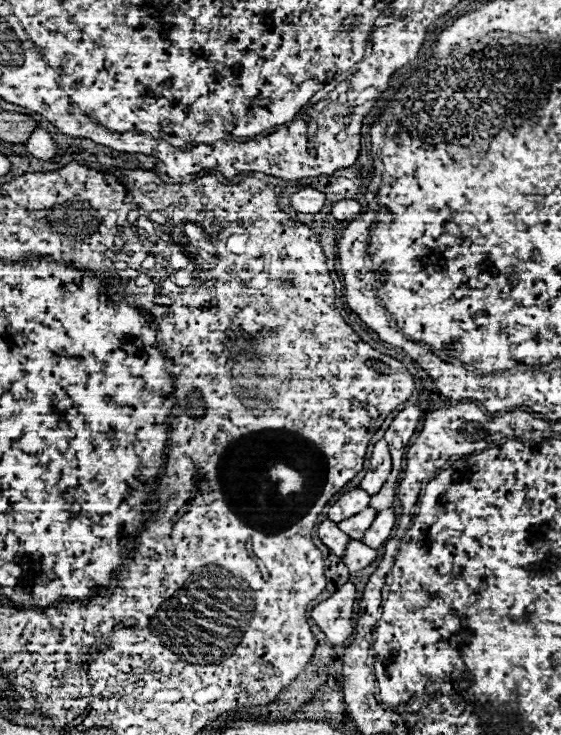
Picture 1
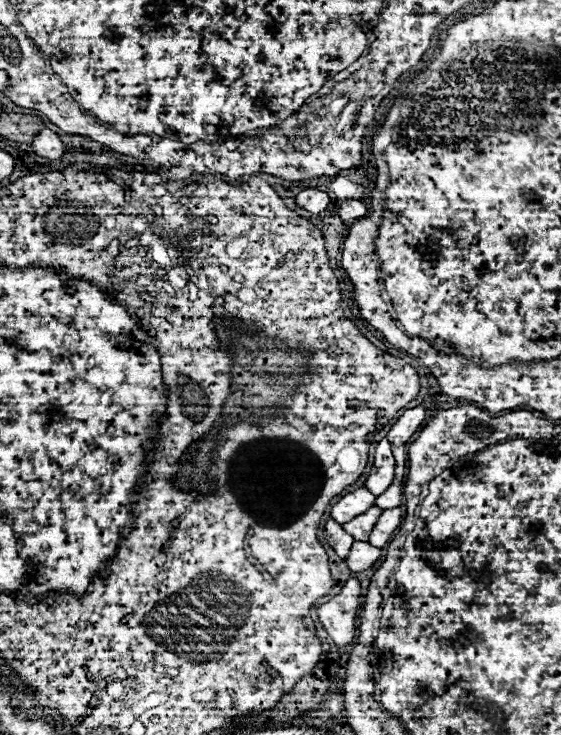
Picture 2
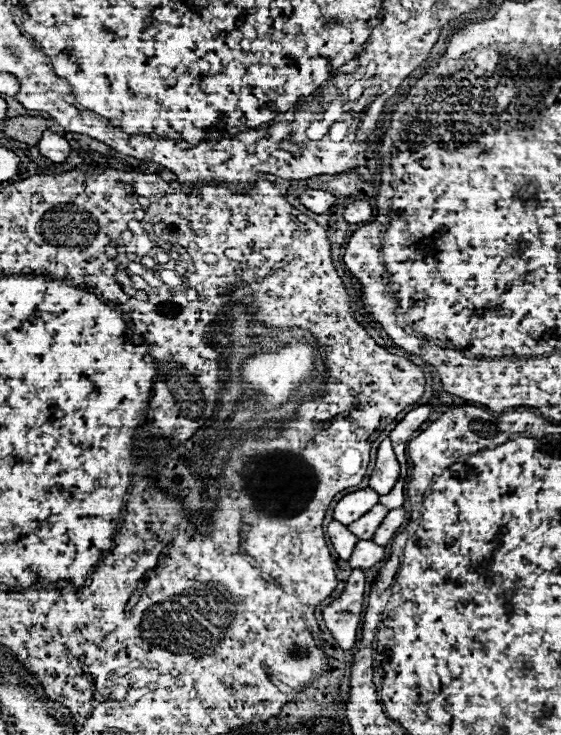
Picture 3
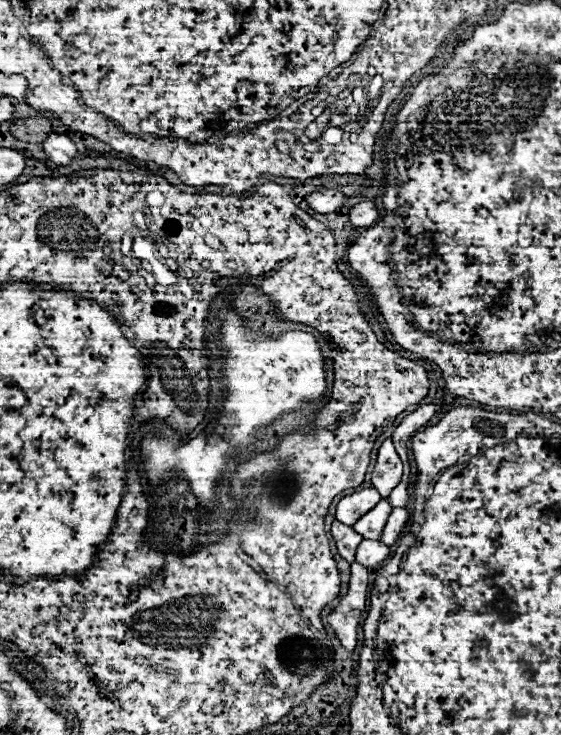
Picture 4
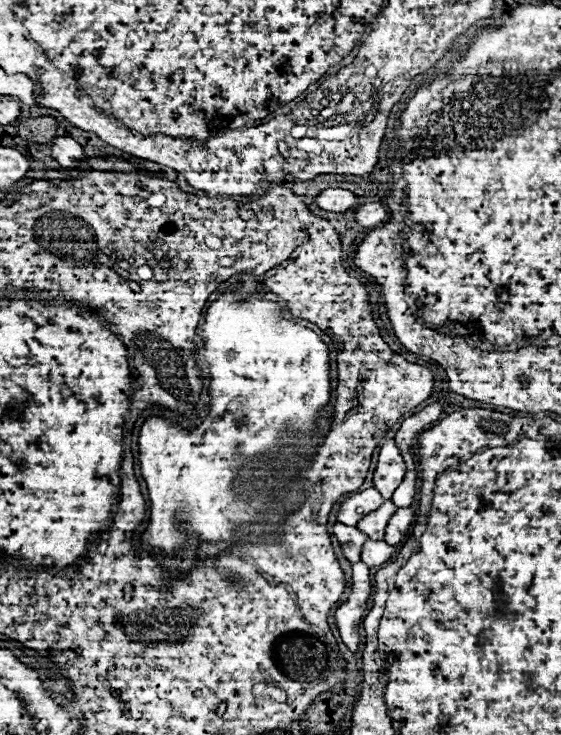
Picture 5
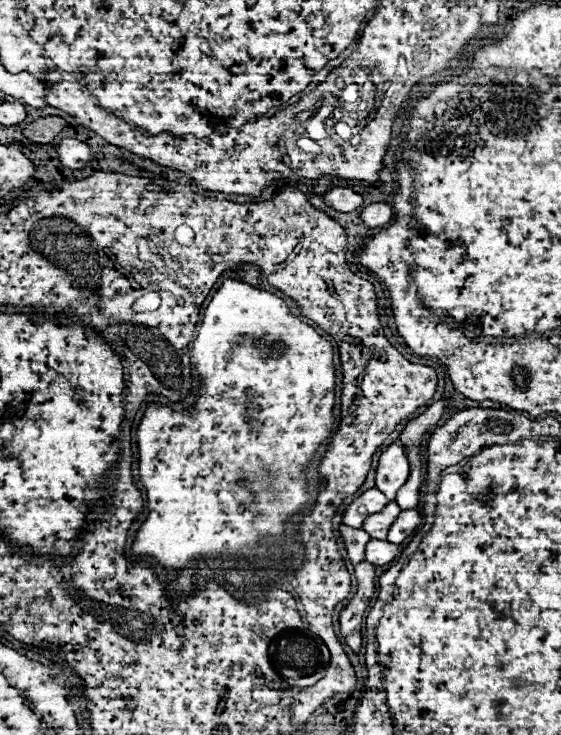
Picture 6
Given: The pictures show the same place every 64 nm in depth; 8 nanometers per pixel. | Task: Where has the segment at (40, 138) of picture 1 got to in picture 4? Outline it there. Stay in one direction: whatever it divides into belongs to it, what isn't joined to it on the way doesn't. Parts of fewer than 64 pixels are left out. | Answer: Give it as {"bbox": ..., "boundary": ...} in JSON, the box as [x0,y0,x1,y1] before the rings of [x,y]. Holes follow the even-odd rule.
{"bbox":[44,134,78,166],"boundary":[[[50,134],[44,142],[44,152],[52,162],[62,166],[68,166],[72,158],[78,154],[76,144],[66,134]]]}

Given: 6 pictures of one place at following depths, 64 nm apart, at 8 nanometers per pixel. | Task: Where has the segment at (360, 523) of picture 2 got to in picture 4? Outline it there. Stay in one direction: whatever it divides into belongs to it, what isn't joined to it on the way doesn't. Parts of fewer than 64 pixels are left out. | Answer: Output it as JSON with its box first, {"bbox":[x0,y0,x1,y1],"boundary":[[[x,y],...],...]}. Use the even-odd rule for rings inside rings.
{"bbox":[352,500,392,540],"boundary":[[[382,500],[382,502],[380,502],[376,508],[372,508],[366,516],[362,516],[362,520],[358,520],[358,524],[354,524],[352,528],[354,528],[358,534],[362,534],[364,538],[378,540],[378,536],[382,536],[382,528],[384,528],[390,512],[392,512],[392,506],[390,506],[386,500]]]}

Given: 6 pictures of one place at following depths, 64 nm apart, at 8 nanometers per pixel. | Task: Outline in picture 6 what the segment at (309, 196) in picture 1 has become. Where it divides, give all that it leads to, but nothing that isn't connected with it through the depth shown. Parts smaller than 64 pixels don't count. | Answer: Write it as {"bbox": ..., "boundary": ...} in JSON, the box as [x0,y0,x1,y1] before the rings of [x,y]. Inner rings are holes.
{"bbox":[324,188,364,212],"boundary":[[[334,188],[334,190],[326,192],[324,202],[338,212],[352,212],[362,206],[364,198],[358,192],[354,192],[352,188]]]}

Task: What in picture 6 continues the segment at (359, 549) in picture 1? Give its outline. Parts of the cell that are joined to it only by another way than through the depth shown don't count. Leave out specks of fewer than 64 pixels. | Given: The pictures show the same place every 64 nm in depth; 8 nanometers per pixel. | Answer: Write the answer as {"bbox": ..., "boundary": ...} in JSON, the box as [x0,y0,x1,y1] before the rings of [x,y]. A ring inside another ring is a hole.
{"bbox":[366,540,400,566],"boundary":[[[370,540],[366,546],[366,562],[384,566],[390,564],[400,554],[400,546],[394,546],[386,540]]]}

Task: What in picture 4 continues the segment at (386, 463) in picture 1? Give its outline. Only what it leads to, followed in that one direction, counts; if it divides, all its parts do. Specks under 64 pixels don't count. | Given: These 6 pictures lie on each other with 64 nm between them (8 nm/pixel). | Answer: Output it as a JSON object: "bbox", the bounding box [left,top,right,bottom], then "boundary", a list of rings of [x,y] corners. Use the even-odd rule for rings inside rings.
{"bbox":[372,440,402,496],"boundary":[[[384,440],[378,450],[378,462],[372,472],[372,486],[384,496],[390,496],[390,492],[398,486],[402,478],[402,460],[394,450],[392,440]]]}

